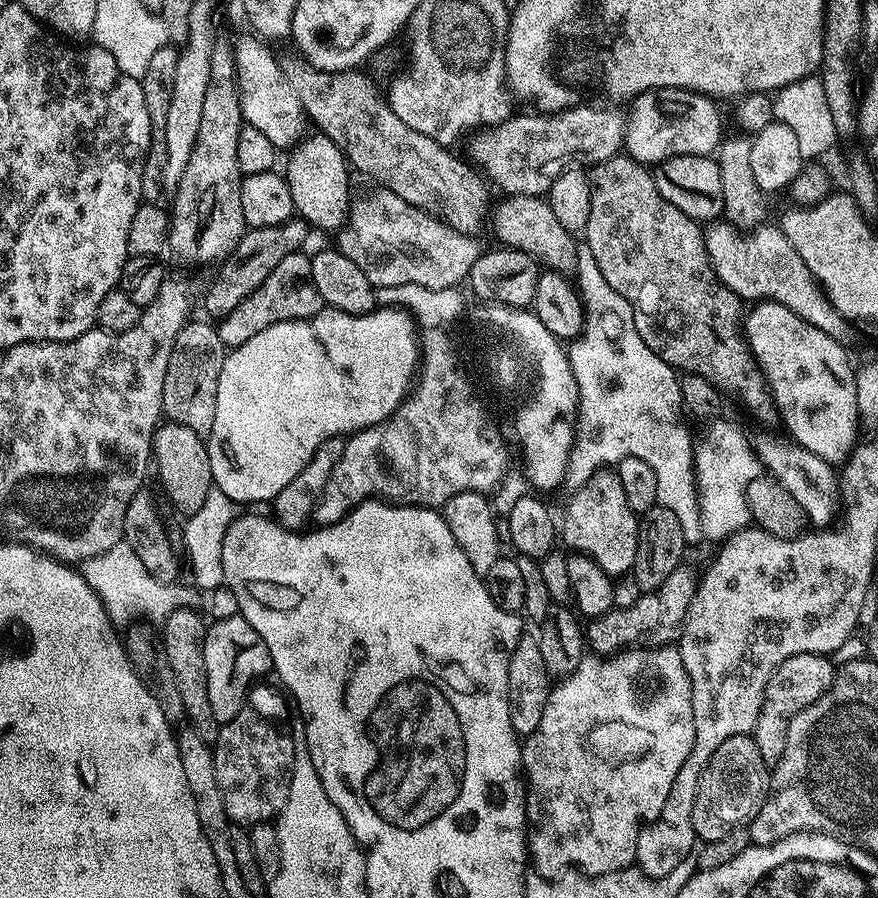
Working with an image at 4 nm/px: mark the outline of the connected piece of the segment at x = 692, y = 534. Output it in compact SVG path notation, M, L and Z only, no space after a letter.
M587 246L576 249L576 266L574 283L584 303L584 330L575 340L567 345L568 361L574 370L574 382L580 395L580 410L576 424L576 442L572 446L572 457L568 460L567 483L573 489L582 487L591 476L597 475L609 464L615 466L622 458L642 458L650 470L658 478L657 504L674 513L674 518L682 522L682 534L685 545L692 546L705 539L700 525L700 494L696 483L696 453L694 439L688 429L680 376L677 369L672 368L646 342L642 342L642 334L638 334L638 326L634 326L634 309L632 304L602 278L602 270L598 270L598 262L594 262L594 254L590 254Z

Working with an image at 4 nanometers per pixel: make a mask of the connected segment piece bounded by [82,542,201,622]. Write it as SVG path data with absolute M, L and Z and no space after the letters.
M123 542L110 546L106 554L98 554L85 560L82 575L85 582L99 594L100 601L113 622L128 622L133 618L147 618L152 622L160 622L174 610L199 605L201 596L195 587L187 583L163 584L158 582L158 578L150 578L146 566L142 566L138 559L138 554L134 554L134 550L130 550L130 546Z

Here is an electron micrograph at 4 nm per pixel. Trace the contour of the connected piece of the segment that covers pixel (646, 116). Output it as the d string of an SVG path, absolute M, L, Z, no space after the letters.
M655 88L653 92L643 92L631 101L632 113L626 116L624 131L624 148L640 164L655 166L671 156L712 156L720 147L720 112L716 109L717 101L689 88Z

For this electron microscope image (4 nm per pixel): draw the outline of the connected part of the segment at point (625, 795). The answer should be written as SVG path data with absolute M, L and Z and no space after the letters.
M661 646L641 650L626 650L613 655L610 659L601 660L594 654L585 655L574 674L563 677L560 684L551 689L545 709L542 710L540 728L525 739L522 744L522 772L526 777L526 839L531 867L543 880L556 880L563 877L571 868L580 868L579 875L587 878L601 876L611 872L621 872L636 859L638 834L647 825L655 823L670 798L671 787L678 778L678 772L686 762L694 746L694 706L692 705L692 687L686 674L686 666L682 666L682 654L679 647Z

